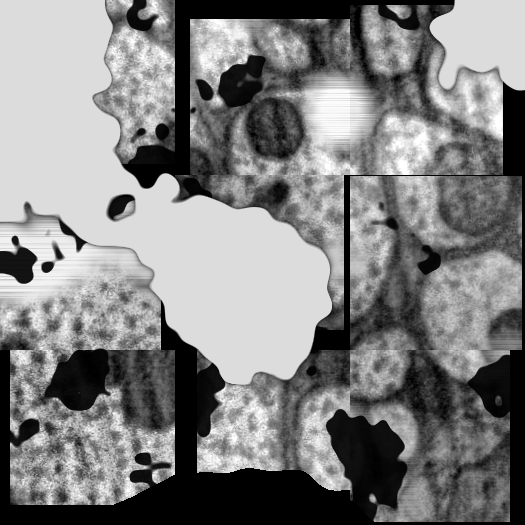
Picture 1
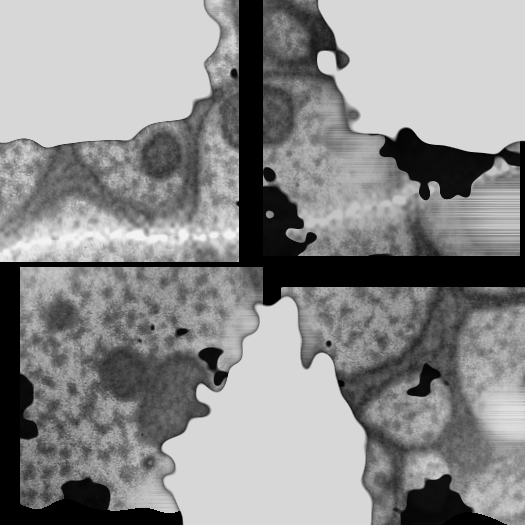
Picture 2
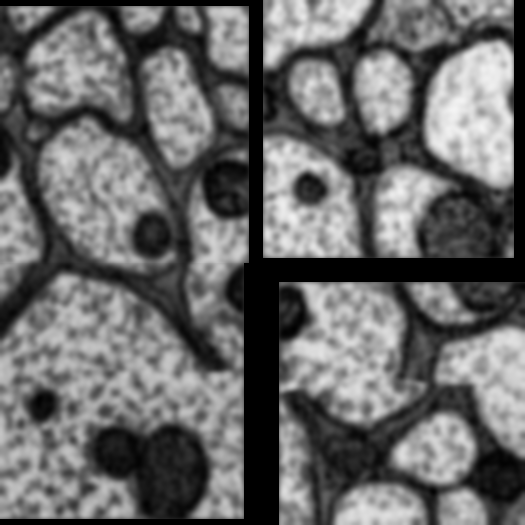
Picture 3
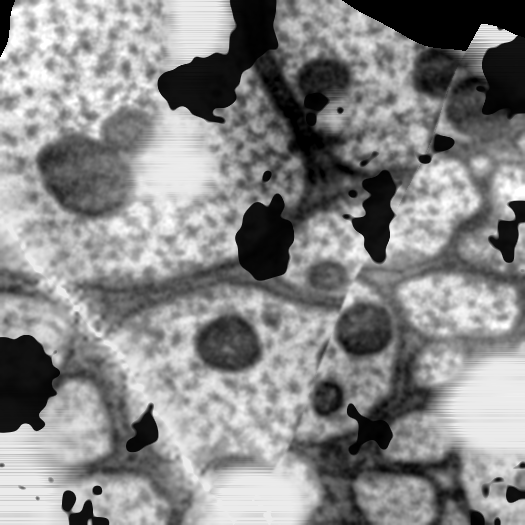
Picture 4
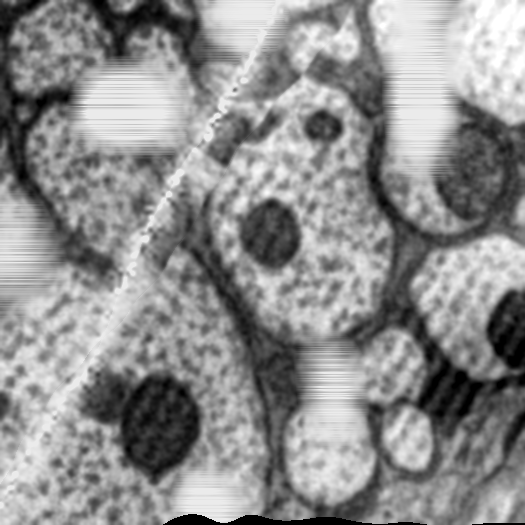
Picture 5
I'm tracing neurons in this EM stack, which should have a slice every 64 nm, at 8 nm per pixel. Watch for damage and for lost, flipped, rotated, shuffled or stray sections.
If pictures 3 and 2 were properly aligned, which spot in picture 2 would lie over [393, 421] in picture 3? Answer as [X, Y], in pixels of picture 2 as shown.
[373, 376]

